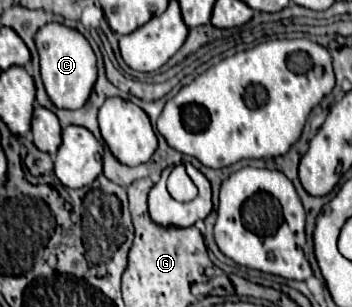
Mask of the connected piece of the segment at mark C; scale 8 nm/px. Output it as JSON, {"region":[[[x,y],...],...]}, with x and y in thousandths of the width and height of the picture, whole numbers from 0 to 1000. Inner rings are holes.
{"region":[[[139,75],[105,101],[99,140],[111,160],[111,186],[116,186],[116,251],[139,303],[139,322],[173,355],[236,349],[276,257],[270,173],[259,147],[247,140],[247,127],[213,94],[196,94],[168,75]]]}

